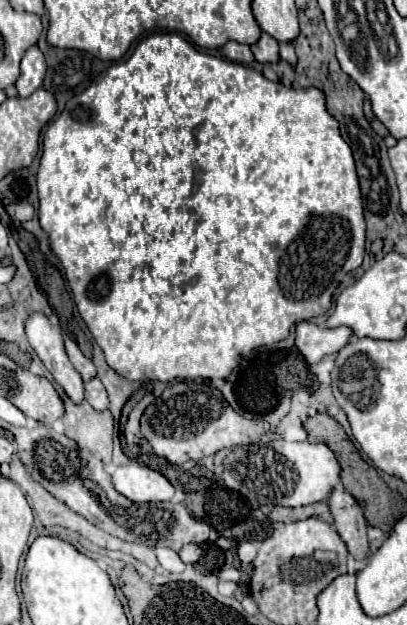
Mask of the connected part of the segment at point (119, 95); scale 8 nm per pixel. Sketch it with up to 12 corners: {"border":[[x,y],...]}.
{"border":[[149,35],[49,123],[107,363],[225,379],[359,267],[325,93]]}

